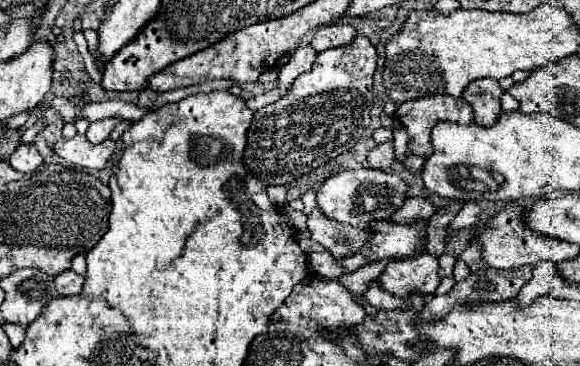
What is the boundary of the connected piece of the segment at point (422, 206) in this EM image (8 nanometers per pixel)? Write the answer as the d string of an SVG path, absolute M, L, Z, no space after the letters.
M407 197L403 201L403 207L395 213L395 217L399 219L397 223L411 223L411 219L429 219L435 211L437 211L437 207L433 205L433 201Z

